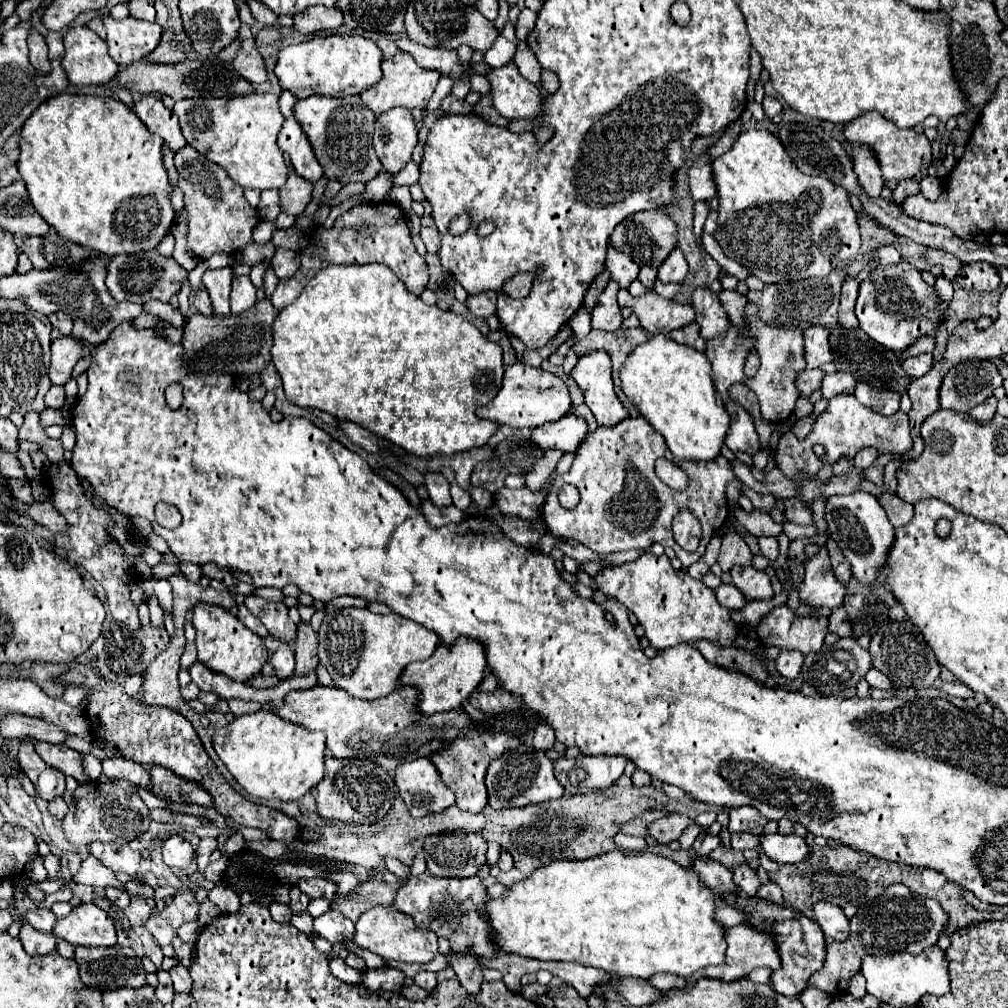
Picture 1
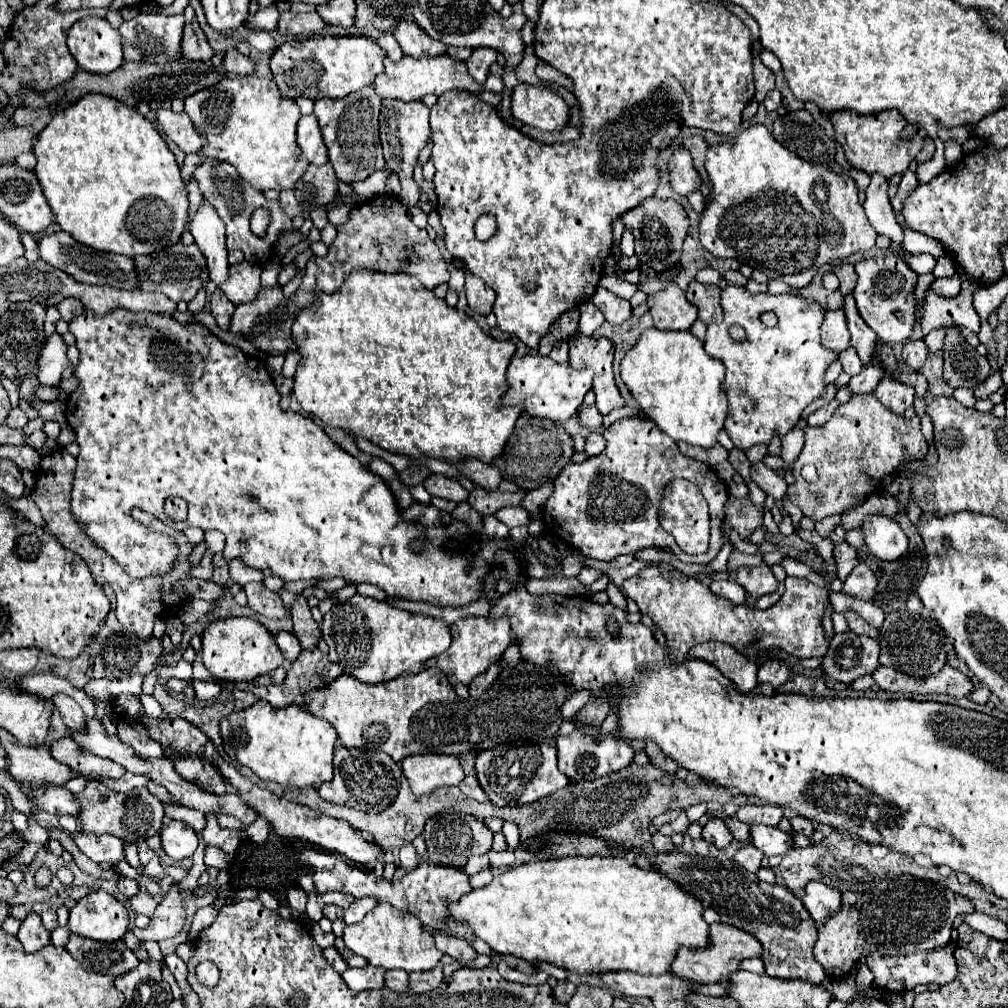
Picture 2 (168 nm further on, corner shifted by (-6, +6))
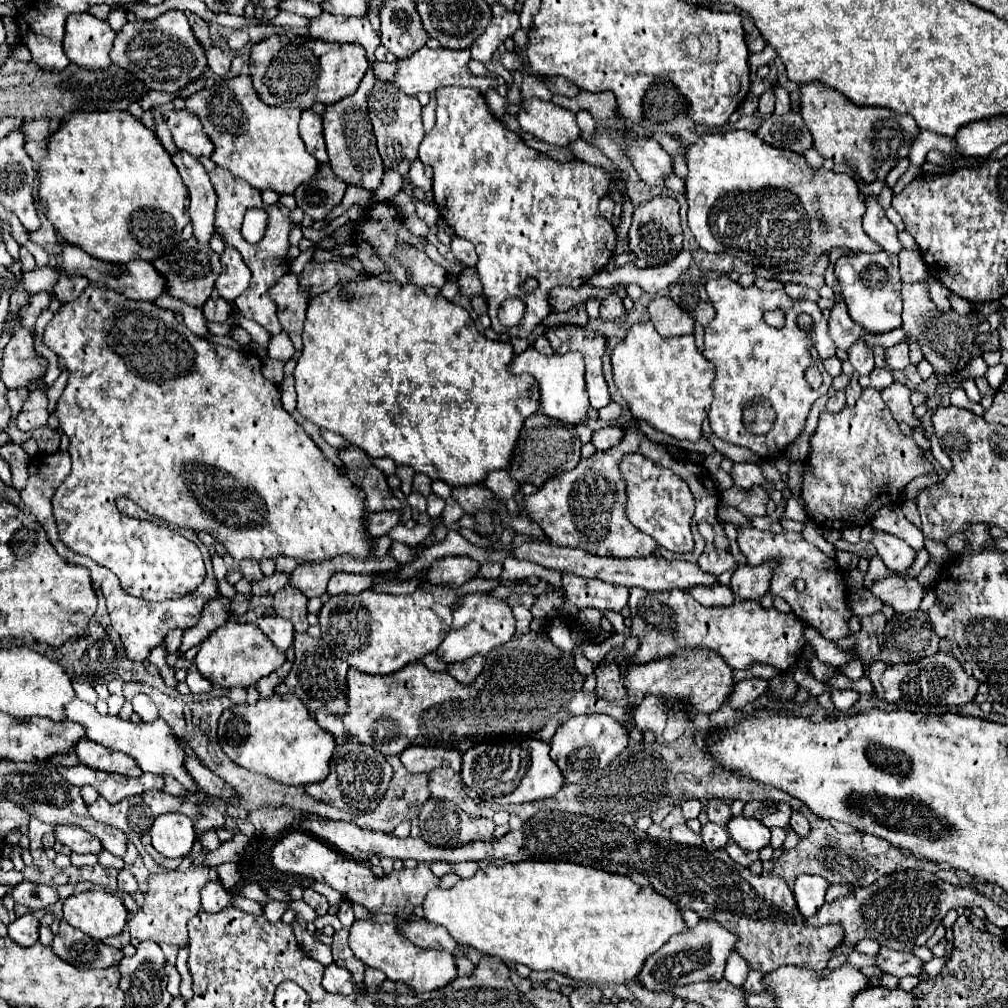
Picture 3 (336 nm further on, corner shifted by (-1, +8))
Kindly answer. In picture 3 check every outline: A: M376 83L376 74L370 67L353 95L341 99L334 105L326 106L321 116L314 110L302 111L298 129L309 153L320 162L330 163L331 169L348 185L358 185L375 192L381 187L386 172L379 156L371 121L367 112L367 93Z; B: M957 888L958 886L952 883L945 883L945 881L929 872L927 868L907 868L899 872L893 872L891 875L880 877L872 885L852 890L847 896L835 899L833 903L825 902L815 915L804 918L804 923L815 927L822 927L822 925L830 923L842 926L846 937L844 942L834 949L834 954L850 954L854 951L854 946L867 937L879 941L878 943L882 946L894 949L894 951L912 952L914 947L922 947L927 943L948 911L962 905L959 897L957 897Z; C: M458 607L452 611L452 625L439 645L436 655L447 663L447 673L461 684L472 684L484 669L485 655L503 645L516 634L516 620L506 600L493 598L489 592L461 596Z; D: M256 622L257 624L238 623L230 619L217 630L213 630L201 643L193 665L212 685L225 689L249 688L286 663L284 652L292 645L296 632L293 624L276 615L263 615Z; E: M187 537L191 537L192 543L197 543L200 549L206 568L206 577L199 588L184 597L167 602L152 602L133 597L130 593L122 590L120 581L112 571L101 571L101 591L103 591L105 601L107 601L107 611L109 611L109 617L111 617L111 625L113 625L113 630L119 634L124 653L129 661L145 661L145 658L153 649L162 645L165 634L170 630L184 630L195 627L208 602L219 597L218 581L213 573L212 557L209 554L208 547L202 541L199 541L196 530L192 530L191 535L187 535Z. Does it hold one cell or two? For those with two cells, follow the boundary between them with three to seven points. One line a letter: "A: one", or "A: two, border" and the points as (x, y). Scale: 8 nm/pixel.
A: two, border (322, 116), (323, 138), (328, 161)
B: one
C: two, border (484, 656), (478, 653), (468, 659), (447, 664)
D: two, border (256, 624), (268, 639), (283, 652)
E: one

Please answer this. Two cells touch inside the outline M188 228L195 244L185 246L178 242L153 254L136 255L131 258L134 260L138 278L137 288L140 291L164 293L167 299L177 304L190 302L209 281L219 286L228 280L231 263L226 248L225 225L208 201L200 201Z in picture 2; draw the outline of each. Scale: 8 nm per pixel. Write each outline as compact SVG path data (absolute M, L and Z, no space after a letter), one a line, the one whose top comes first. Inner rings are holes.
M201 200L188 228L195 245L205 255L209 281L222 285L228 280L231 266L222 219L208 201Z
M174 243L165 249L156 251L153 254L136 255L134 267L138 278L137 288L140 291L157 291L164 293L164 296L171 301L190 302L204 285L209 283L209 271L206 264L205 255L202 255L197 245L182 245Z

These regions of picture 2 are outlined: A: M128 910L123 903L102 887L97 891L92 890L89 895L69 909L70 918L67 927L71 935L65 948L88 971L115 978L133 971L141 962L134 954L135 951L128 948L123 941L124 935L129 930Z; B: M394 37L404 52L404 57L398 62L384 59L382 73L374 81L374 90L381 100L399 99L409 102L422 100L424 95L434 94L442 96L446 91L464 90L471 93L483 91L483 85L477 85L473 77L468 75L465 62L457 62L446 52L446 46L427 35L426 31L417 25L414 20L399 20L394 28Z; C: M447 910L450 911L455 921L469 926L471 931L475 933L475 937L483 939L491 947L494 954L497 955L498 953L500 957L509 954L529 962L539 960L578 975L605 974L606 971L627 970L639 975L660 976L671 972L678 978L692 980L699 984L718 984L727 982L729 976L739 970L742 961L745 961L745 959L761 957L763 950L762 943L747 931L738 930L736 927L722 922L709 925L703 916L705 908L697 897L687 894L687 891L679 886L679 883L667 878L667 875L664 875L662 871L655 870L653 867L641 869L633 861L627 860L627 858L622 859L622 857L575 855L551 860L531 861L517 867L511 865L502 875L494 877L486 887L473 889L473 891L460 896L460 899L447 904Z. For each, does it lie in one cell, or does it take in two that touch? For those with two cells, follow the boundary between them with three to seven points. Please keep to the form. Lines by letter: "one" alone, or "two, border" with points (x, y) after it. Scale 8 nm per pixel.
A: two, border (71, 934), (77, 933), (81, 936), (103, 941), (122, 939)
B: two, border (404, 56), (408, 55), (414, 58), (430, 58), (442, 54), (447, 56)
C: two, border (709, 925), (710, 944), (707, 947), (698, 949), (682, 946), (670, 964), (671, 971)

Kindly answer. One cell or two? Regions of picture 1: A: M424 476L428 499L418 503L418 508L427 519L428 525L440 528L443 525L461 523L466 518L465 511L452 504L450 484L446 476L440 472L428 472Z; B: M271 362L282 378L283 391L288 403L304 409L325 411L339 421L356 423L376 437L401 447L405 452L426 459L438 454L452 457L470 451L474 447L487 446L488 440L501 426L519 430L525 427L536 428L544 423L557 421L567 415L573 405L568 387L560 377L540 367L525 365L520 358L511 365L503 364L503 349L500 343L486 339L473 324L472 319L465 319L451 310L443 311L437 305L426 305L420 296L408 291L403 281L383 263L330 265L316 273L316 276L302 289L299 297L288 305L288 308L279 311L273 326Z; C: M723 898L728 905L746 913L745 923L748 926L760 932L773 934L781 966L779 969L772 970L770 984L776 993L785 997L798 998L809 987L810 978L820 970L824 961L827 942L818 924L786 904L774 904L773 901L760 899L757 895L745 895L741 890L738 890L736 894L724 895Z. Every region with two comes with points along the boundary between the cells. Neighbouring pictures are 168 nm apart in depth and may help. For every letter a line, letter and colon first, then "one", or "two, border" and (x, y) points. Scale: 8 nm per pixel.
A: two, border (428, 497), (436, 506), (451, 504)
B: two, border (505, 365), (502, 382), (497, 393), (475, 411), (482, 418), (492, 420), (500, 426)
C: one

